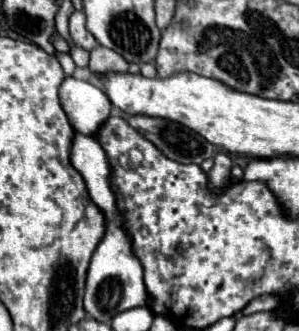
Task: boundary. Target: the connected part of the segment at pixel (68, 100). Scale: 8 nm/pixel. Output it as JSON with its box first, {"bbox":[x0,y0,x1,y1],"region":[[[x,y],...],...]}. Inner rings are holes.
{"bbox":[59,76,111,134],"region":[[[67,76],[59,88],[61,106],[75,128],[81,134],[95,134],[99,126],[111,114],[111,102],[107,94],[91,82]]]}

